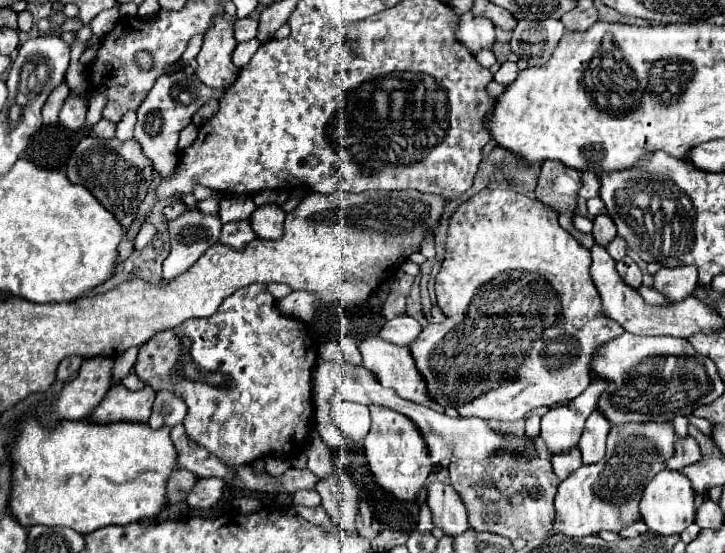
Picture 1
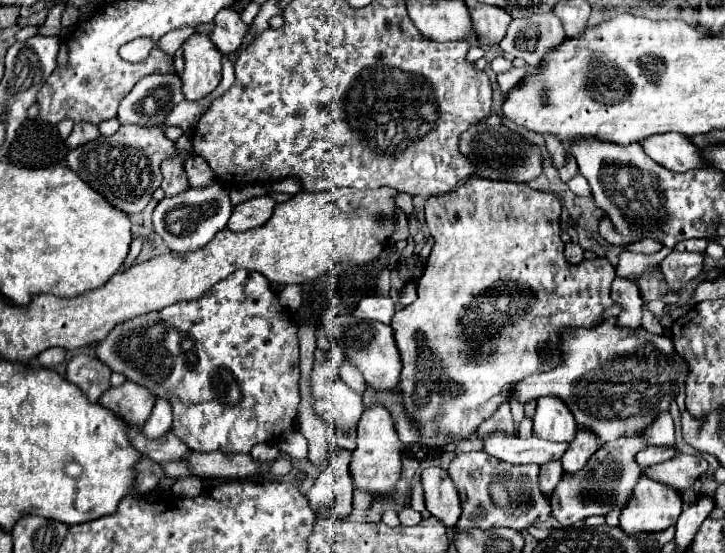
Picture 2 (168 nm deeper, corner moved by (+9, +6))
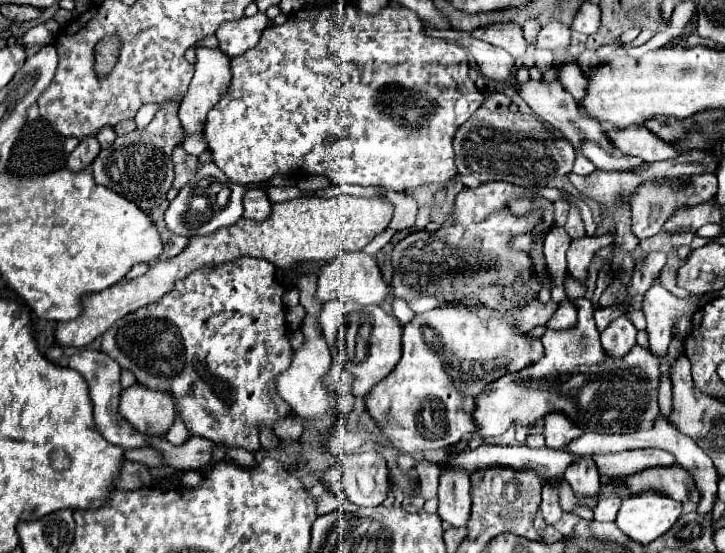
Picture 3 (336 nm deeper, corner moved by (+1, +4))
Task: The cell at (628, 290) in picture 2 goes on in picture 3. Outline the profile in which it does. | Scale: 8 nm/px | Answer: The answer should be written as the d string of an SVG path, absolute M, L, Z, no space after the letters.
M621 315L605 331L601 331L603 351L611 359L625 357L635 345L635 335L637 335L637 329L631 325L631 321L625 315Z

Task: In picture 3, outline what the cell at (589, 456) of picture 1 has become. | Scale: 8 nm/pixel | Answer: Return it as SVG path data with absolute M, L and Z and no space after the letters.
M583 459L583 461L575 463L575 465L571 465L565 471L565 481L571 485L573 493L579 499L595 497L599 487L601 487L599 471L597 471L597 467L595 467L595 463L591 459Z

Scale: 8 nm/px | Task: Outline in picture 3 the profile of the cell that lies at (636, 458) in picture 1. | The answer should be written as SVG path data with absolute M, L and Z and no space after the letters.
M557 479L557 489L559 489L559 505L563 511L571 511L577 505L587 505L589 509L593 507L595 499L577 499L569 487L569 483L565 483L565 479Z

